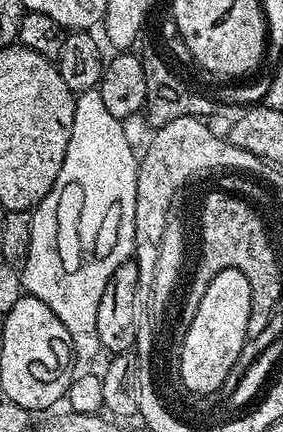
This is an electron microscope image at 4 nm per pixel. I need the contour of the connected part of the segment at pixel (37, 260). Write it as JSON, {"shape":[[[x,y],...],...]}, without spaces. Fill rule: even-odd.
{"shape":[[[100,87],[80,93],[76,101],[71,142],[67,142],[59,178],[55,178],[55,186],[51,186],[49,193],[31,212],[30,248],[20,274],[24,291],[51,306],[55,318],[67,326],[74,353],[80,359],[82,356],[85,360],[93,360],[103,352],[98,329],[99,302],[103,302],[103,290],[107,290],[111,274],[115,274],[121,264],[130,263],[134,255],[135,238],[132,234],[121,236],[121,223],[124,220],[132,222],[135,218],[138,162],[123,134],[122,117],[107,110]]]}

